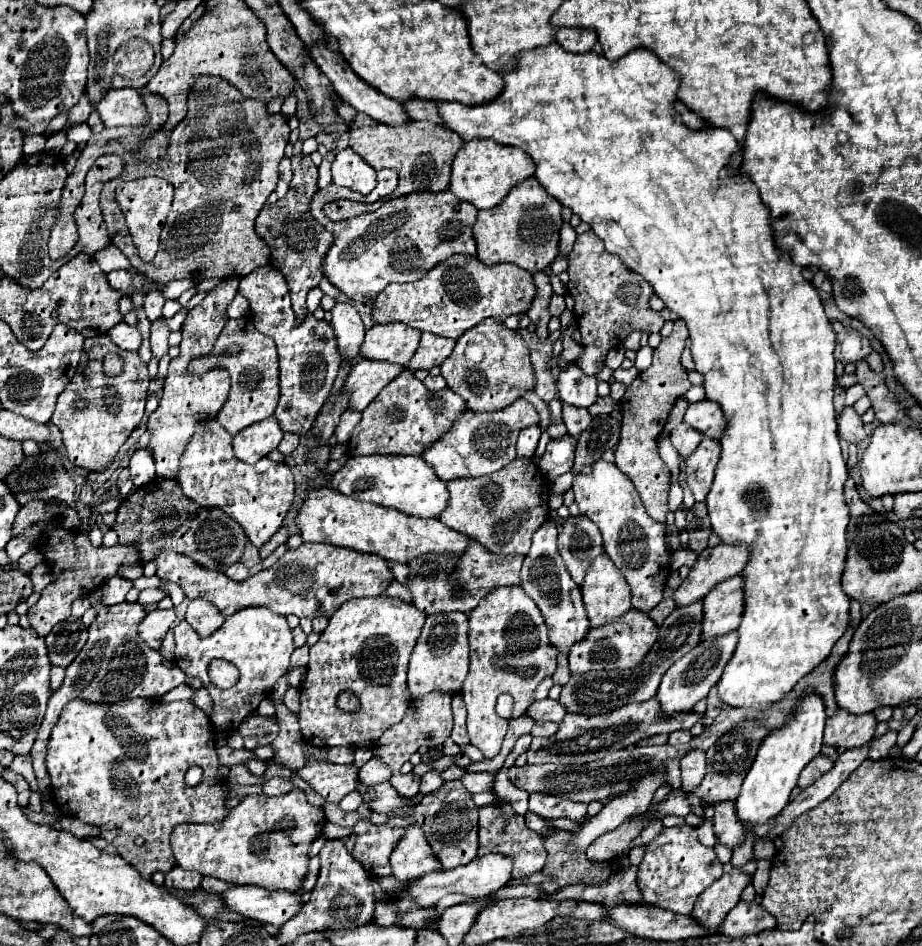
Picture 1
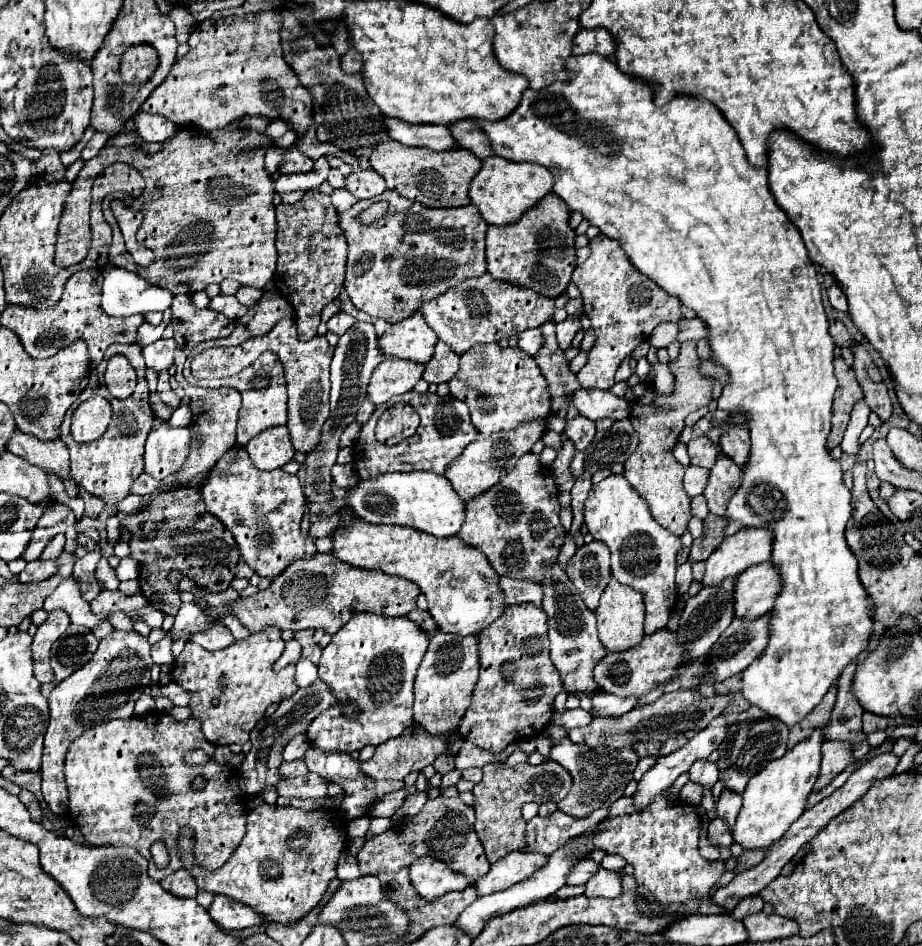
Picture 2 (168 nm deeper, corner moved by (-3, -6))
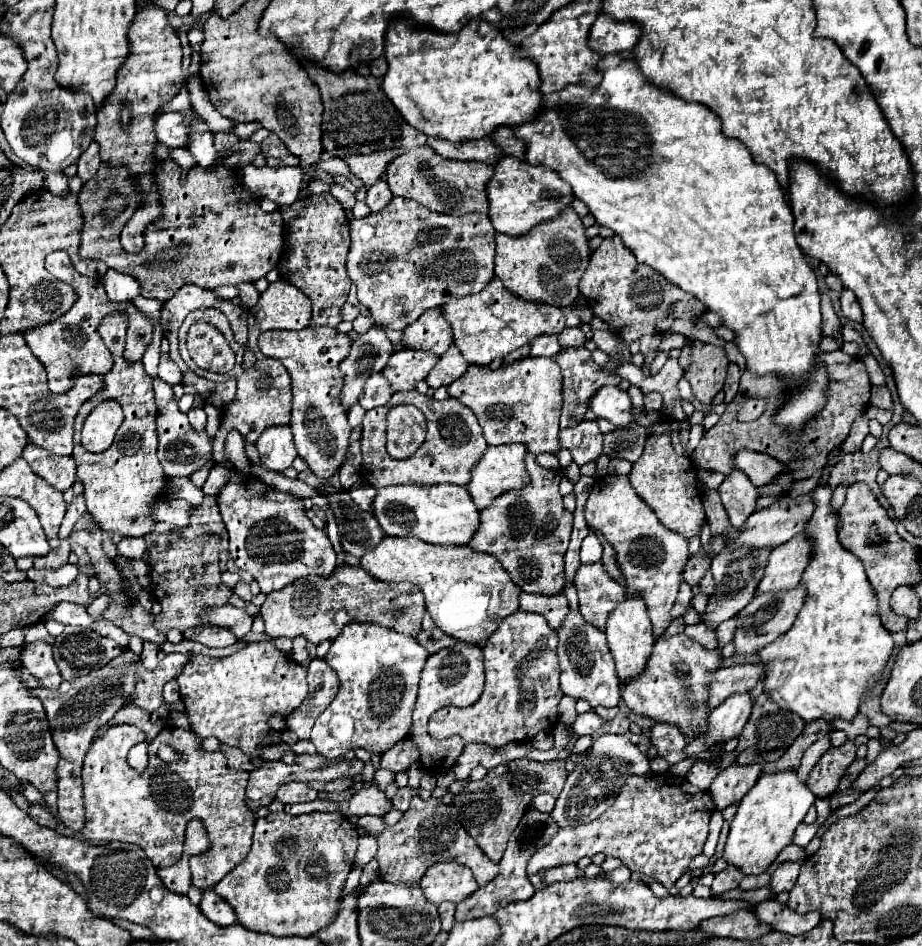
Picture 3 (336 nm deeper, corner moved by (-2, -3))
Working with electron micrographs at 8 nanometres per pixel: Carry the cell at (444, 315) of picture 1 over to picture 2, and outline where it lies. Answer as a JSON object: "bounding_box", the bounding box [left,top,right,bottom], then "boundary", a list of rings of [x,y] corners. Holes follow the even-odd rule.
{"bounding_box":[419,274,555,354],"boundary":[[[489,274],[481,278],[469,278],[453,290],[447,290],[443,296],[425,302],[419,312],[425,316],[431,330],[453,348],[453,352],[463,354],[475,344],[491,344],[501,338],[511,338],[523,330],[539,328],[547,320],[553,320],[555,302],[551,298],[539,296],[531,288],[513,286],[499,282]]]}

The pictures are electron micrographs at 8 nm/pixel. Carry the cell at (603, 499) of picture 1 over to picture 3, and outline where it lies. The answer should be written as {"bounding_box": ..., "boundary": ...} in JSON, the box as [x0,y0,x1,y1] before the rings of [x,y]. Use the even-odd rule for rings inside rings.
{"bounding_box":[586,475,690,637],"boundary":[[[604,475],[592,485],[586,501],[586,523],[592,531],[598,531],[616,551],[616,563],[624,577],[624,587],[636,589],[646,601],[654,637],[662,637],[666,627],[672,623],[670,609],[678,595],[680,573],[690,557],[688,539],[664,527],[656,513],[636,495],[626,475]]]}

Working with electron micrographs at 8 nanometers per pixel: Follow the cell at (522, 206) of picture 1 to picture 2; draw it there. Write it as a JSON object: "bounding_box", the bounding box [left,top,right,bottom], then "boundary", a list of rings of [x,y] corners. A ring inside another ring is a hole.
{"bounding_box":[487,194,575,298],"boundary":[[[549,194],[523,218],[509,226],[489,226],[487,230],[487,272],[501,282],[531,288],[541,296],[557,298],[567,292],[575,270],[575,230],[569,228],[569,208],[559,196]]]}

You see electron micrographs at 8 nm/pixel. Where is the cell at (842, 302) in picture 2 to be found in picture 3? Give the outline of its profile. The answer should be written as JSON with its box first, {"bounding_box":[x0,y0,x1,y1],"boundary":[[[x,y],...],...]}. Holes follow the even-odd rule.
{"bounding_box":[840,289,862,323],"boundary":[[[842,289],[842,293],[840,293],[840,307],[842,307],[842,313],[850,321],[856,321],[856,323],[862,321],[862,309],[860,309],[860,305],[856,301],[856,295],[850,289]]]}

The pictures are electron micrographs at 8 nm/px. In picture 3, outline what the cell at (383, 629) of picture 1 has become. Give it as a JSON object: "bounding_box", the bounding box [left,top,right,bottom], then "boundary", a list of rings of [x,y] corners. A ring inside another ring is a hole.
{"bounding_box":[310,621,428,759],"boundary":[[[354,621],[346,625],[322,659],[336,671],[340,691],[312,727],[310,741],[316,751],[326,759],[338,759],[356,747],[384,753],[406,737],[406,729],[412,727],[418,679],[426,659],[428,651],[412,635],[376,623]]]}

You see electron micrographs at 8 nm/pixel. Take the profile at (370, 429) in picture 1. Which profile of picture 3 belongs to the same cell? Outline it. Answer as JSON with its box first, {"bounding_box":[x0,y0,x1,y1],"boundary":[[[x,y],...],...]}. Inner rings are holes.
{"bounding_box":[362,391,486,487],"boundary":[[[396,391],[390,401],[382,407],[374,407],[366,411],[364,423],[362,423],[362,479],[370,483],[372,487],[386,487],[386,485],[400,485],[400,483],[412,483],[412,485],[434,485],[434,483],[452,483],[452,485],[468,485],[470,481],[470,465],[478,461],[482,455],[482,449],[486,449],[486,439],[482,435],[482,429],[476,421],[476,415],[456,401],[454,397],[448,397],[444,401],[436,401],[428,395],[412,391]],[[400,403],[412,403],[416,405],[424,415],[428,423],[428,433],[420,449],[416,449],[414,455],[406,459],[394,459],[386,453],[386,421],[384,415],[388,413],[390,405]]]}

